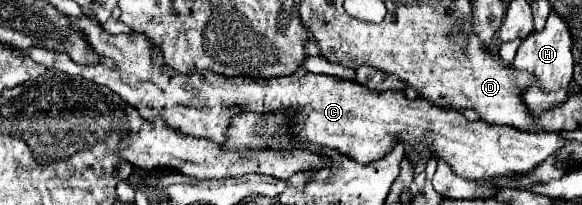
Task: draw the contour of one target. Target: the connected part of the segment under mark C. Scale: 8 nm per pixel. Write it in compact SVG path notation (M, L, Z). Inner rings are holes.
M84 17L84 19L72 19L72 23L86 35L86 39L92 43L94 51L98 55L106 55L112 57L116 61L116 69L104 67L104 71L84 71L82 65L70 61L68 55L58 55L54 51L42 49L42 47L32 47L28 51L20 51L16 49L16 53L28 55L32 57L36 63L42 63L44 67L52 67L58 71L64 71L68 75L80 75L88 81L94 81L98 85L106 85L110 87L114 93L118 93L128 105L136 107L140 111L140 115L148 121L152 121L152 117L164 117L164 121L168 121L168 125L172 125L172 129L180 129L180 133L190 133L192 137L204 137L204 139L212 139L218 145L222 145L222 141L226 141L226 129L230 125L230 119L226 119L226 115L232 117L242 111L254 111L254 113L268 113L268 111L276 111L282 107L296 107L298 113L292 121L292 137L300 137L302 141L312 141L312 143L320 143L320 145L328 145L334 147L338 151L342 151L344 155L352 157L358 163L370 163L380 159L396 141L404 141L404 143L428 143L432 145L432 151L438 157L444 157L456 175L464 177L464 179L474 179L474 181L494 181L500 177L500 181L506 183L516 183L516 187L520 187L520 181L508 175L526 175L528 171L536 169L536 165L544 163L548 159L548 155L558 155L558 151L566 145L566 139L562 137L562 133L530 133L530 131L518 131L514 127L508 125L490 125L486 121L466 121L462 113L458 111L450 111L450 109L440 109L436 105L430 105L424 99L416 99L416 101L406 101L402 91L370 91L354 81L344 81L344 79L336 79L330 75L316 75L310 73L306 69L298 69L292 75L282 75L282 77L272 77L272 79L254 79L254 77L224 77L224 75L214 75L214 73L200 73L200 77L196 75L180 75L176 71L160 71L152 65L150 61L150 45L152 41L144 35L144 33L134 33L134 35L110 35L106 33L94 19Z

